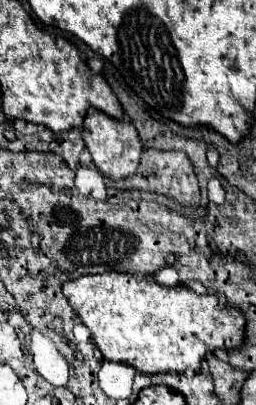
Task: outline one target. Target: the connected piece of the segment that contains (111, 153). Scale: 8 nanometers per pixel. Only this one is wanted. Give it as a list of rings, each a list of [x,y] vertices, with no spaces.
[[[89,110],[89,114],[85,116],[81,134],[83,134],[83,140],[85,140],[91,156],[93,156],[95,166],[105,176],[109,176],[113,180],[121,180],[121,178],[131,176],[137,170],[143,144],[141,144],[141,138],[131,122],[109,118],[107,114],[101,114],[101,110]]]

